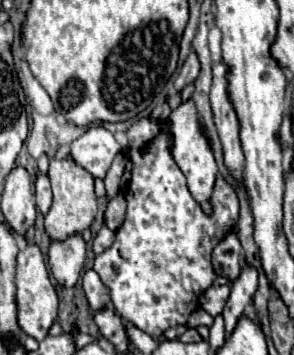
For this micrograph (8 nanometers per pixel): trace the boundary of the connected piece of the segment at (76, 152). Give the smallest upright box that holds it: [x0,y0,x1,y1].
[70,126,122,178]

